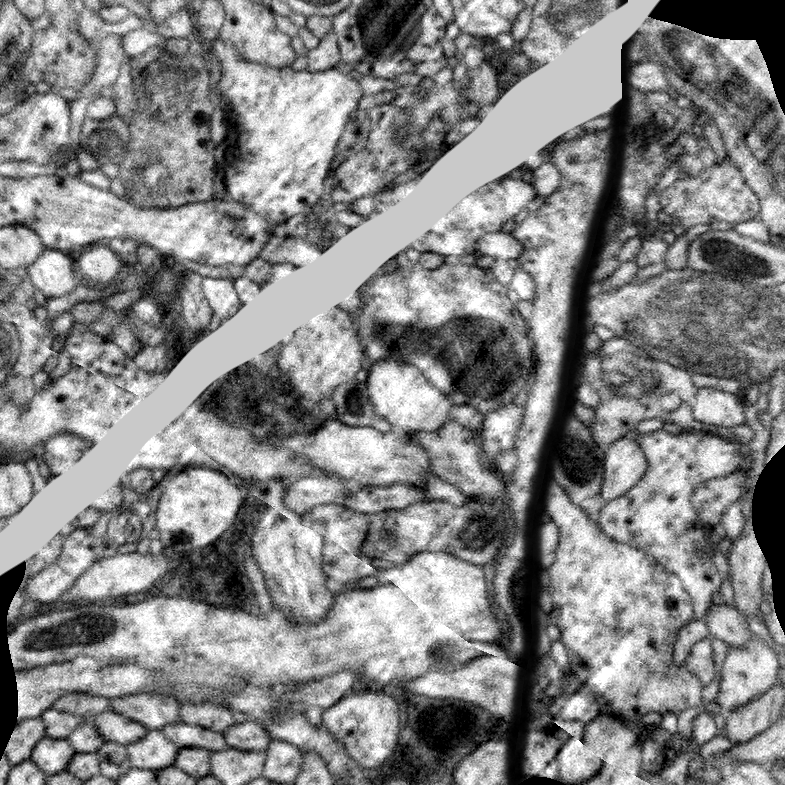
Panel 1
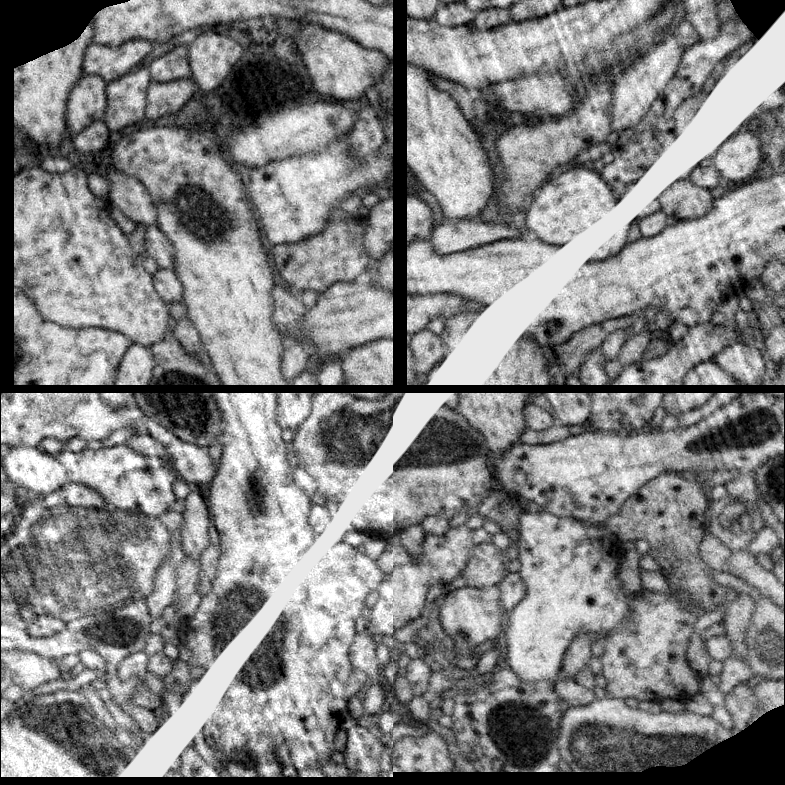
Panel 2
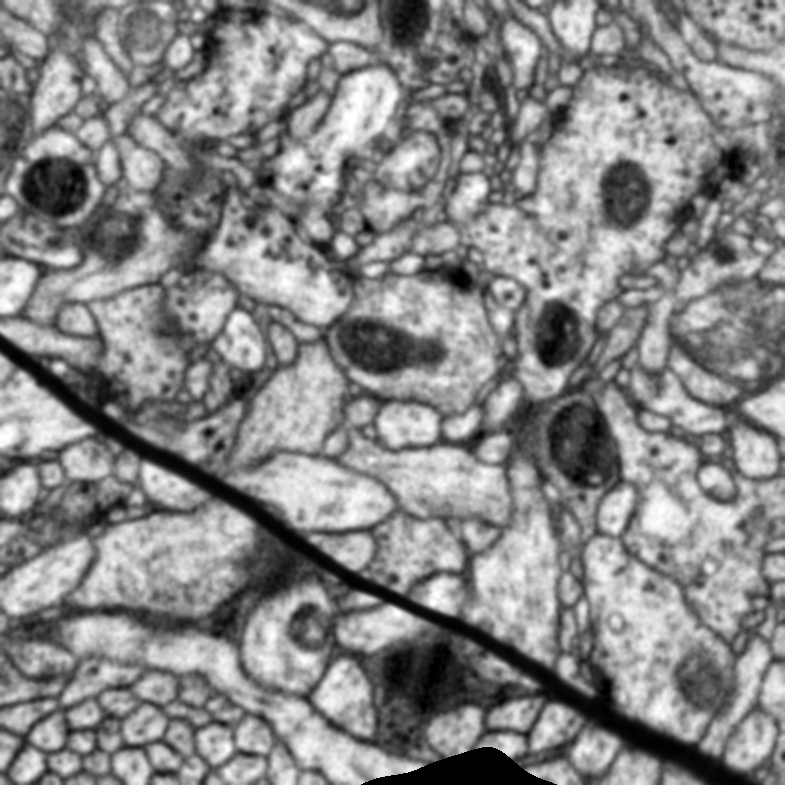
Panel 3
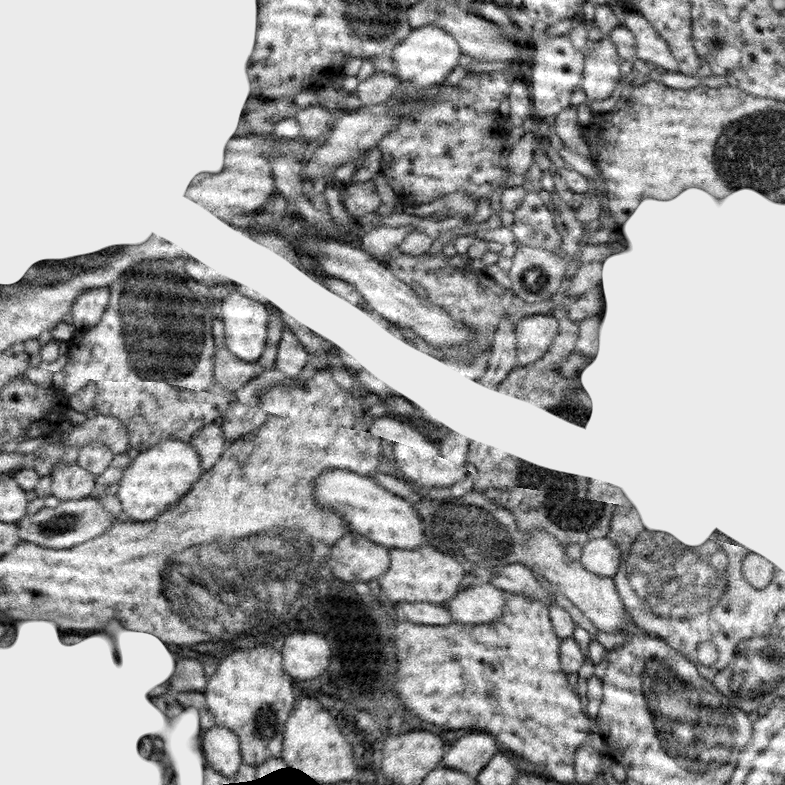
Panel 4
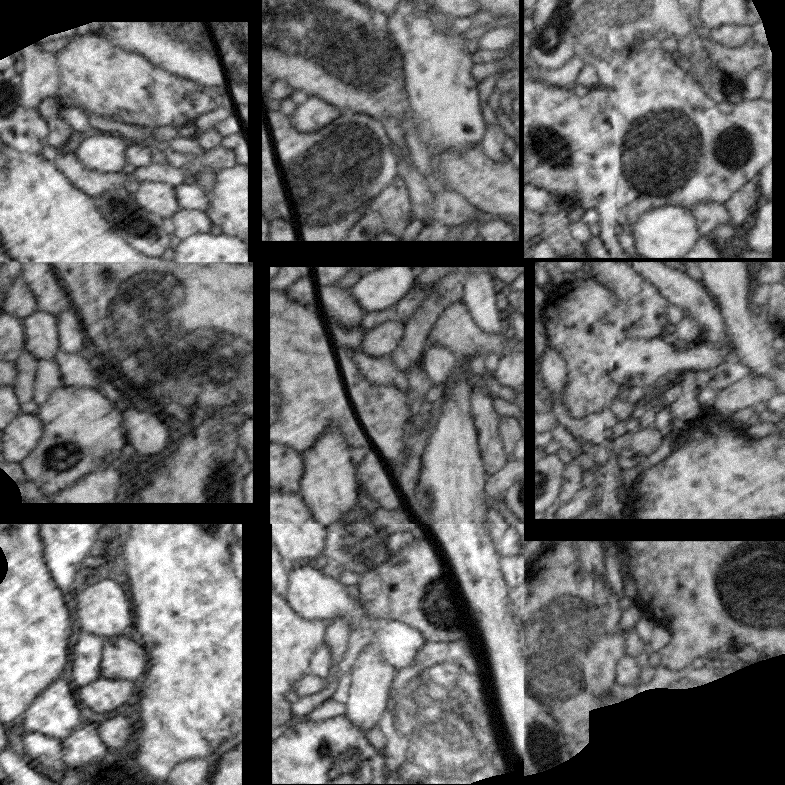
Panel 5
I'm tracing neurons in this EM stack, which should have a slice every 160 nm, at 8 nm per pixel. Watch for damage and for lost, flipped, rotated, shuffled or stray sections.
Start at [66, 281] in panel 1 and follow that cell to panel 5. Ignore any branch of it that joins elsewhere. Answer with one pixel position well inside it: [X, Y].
[311, 115]

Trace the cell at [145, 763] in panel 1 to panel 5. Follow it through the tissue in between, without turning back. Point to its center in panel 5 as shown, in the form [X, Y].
[2, 336]

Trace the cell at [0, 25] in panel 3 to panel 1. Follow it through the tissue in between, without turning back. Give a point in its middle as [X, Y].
[30, 0]

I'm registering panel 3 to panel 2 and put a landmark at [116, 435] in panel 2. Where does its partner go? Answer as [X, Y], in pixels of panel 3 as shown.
[656, 439]

